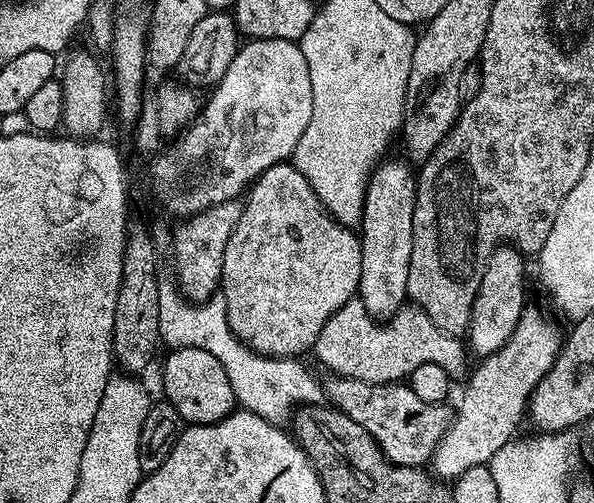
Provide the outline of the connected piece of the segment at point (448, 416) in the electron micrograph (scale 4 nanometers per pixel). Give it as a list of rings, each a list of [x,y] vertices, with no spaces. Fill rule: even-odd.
[[[338,377],[328,378],[328,383],[322,384],[326,402],[342,415],[348,415],[365,433],[375,438],[383,451],[383,456],[397,467],[423,467],[430,464],[432,455],[435,454],[437,445],[445,437],[445,433],[451,427],[453,411],[447,403],[430,403],[421,401],[417,393],[406,382],[398,383],[366,383],[356,379],[341,379]]]

